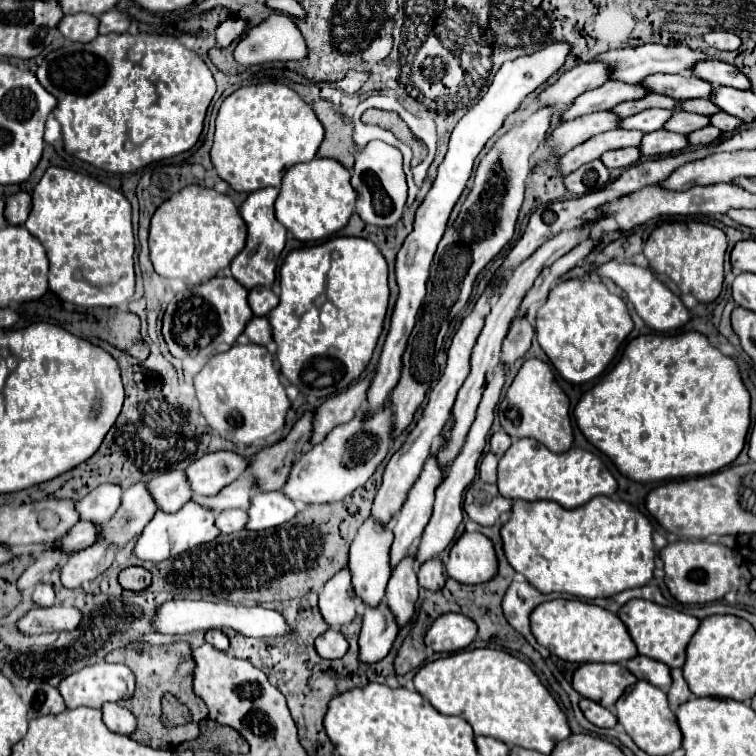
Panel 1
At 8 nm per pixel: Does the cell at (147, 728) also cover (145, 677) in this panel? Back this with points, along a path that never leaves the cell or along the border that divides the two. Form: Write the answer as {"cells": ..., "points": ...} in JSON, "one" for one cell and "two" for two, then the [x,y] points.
{"cells":"one","points":[[145,703]]}

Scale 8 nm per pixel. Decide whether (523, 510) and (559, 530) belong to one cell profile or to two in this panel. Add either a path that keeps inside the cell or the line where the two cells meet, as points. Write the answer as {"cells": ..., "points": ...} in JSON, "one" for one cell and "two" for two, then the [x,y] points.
{"cells":"one","points":[[558,531]]}

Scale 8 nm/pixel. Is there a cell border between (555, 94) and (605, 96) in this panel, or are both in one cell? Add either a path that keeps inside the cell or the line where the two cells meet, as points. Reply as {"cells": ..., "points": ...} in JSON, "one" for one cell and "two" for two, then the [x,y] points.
{"cells":"two","points":[[570,106],[580,95],[600,88],[604,83],[611,80]]}

